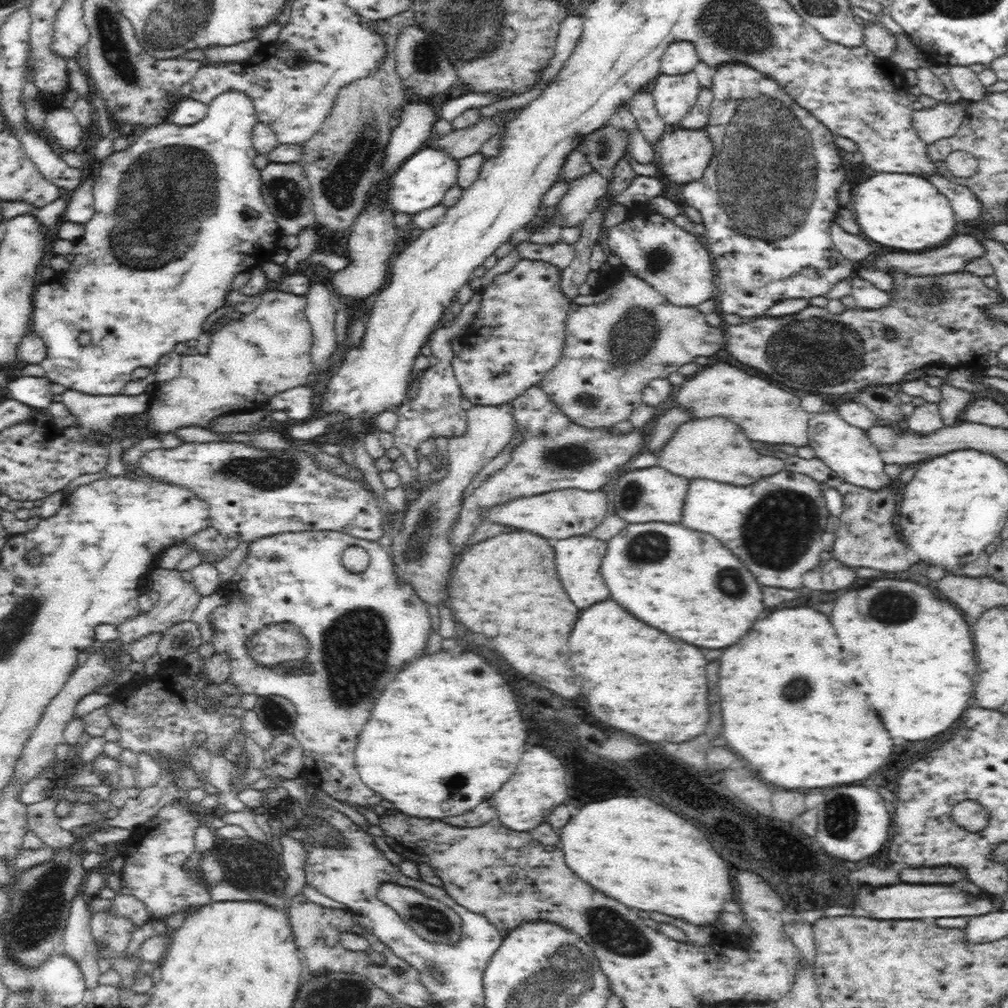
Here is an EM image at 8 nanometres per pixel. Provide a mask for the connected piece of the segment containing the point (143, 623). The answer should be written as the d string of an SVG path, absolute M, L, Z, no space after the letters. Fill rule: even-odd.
M157 566L150 572L149 576L152 587L160 594L160 598L158 598L156 604L147 613L144 611L139 616L134 616L134 618L130 618L130 620L116 625L118 639L125 646L151 632L164 633L171 626L180 624L181 622L191 621L196 606L198 606L200 600L203 598L195 588L194 583L184 581L176 569L166 569Z

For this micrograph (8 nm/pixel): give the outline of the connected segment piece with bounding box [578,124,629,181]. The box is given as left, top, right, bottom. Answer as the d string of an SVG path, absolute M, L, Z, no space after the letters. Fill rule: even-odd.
M610 124L584 136L578 143L593 170L609 181L618 161L628 152L629 133Z

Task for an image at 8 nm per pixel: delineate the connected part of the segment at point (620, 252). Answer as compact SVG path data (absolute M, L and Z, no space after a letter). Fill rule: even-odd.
M644 208L644 216L638 214L636 218L630 218L610 228L606 246L610 248L612 255L622 259L621 266L625 270L647 282L674 306L698 306L714 296L716 270L707 247L696 239L696 234L688 233L677 226L671 218L662 216L650 208Z

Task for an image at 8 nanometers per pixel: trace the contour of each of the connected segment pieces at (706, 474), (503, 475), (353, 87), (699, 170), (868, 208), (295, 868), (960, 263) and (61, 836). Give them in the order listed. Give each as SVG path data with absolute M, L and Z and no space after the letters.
M720 416L683 422L677 426L672 438L664 444L657 457L656 466L687 481L692 478L710 478L736 486L748 486L764 476L772 476L784 469L784 461L774 456L758 454L742 427Z
M539 385L530 386L510 403L515 426L522 435L521 442L510 452L510 462L488 476L463 502L456 524L448 532L448 541L454 545L467 546L468 538L483 522L483 513L488 508L506 504L514 498L555 490L598 491L611 480L612 474L621 467L626 468L632 461L630 458L638 456L644 448L644 434L640 429L614 434L608 427L588 429L572 422Z
M407 11L368 24L375 34L383 37L387 45L387 56L382 66L374 74L340 88L331 114L323 121L320 132L302 144L302 160L299 162L310 183L315 222L328 232L351 227L360 211L365 208L373 186L385 176L380 166L381 158L391 130L397 125L394 120L406 104L405 88L394 62L395 45L403 28L414 26L416 22L413 12Z
M704 127L696 130L676 129L671 133L664 133L654 146L656 157L654 161L664 179L671 180L673 186L688 184L702 178L706 167L714 154L714 145Z
M876 172L872 178L868 177L866 182L855 185L856 190L852 194L854 200L854 208L858 214L858 224L862 226L864 234L884 246L892 246L896 250L908 250L908 252L916 252L916 250L924 250L930 246L940 246L944 244L952 234L954 234L954 226L956 220L954 210L950 208L950 202L934 188L934 185L918 175L902 174L902 173L878 173Z
M284 833L280 836L280 843L282 843L282 862L284 862L284 868L290 876L290 882L286 882L286 890L282 896L292 898L292 896L300 894L302 888L307 884L304 864L308 853L300 841L296 841Z
M956 236L948 244L920 254L886 254L874 262L874 268L884 272L900 270L906 274L926 277L937 274L952 274L976 258L984 257L986 249L975 236Z
M42 800L27 806L27 825L44 844L56 850L72 846L75 838L71 831L60 826L60 817L54 813L56 800Z

